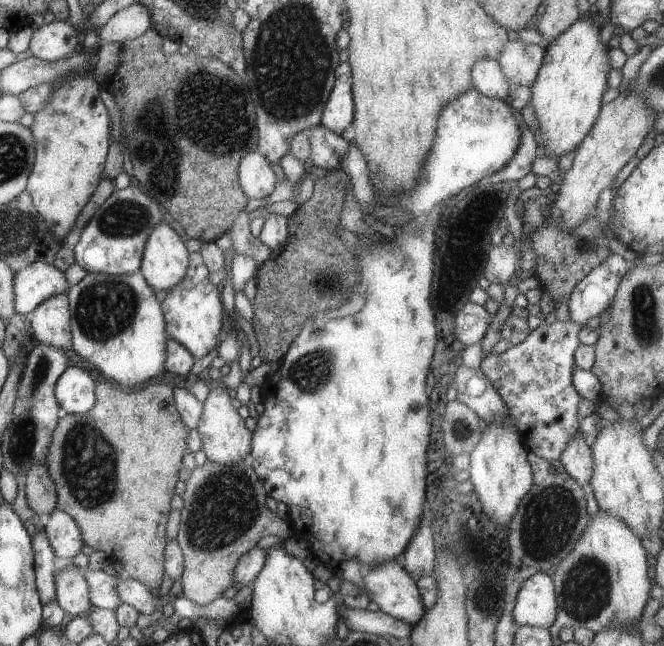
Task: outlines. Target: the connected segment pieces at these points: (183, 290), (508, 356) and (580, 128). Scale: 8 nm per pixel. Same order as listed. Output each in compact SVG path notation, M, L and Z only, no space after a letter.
M189 253L188 265L183 278L165 291L165 298L160 303L163 313L165 332L168 338L180 342L195 359L200 359L215 348L220 332L226 327L226 317L221 305L220 286L212 285L207 279L207 267L202 256Z
M555 321L545 325L541 323L533 329L519 344L511 346L502 353L487 354L481 359L481 372L486 374L494 389L502 398L518 430L521 444L528 452L536 454L539 458L552 461L564 451L565 443L576 435L579 425L578 402L579 394L571 382L571 373L574 366L573 353L578 345L578 332L580 324L571 321Z
M577 18L561 34L558 34L553 40L544 43L544 55L533 84L530 86L531 101L530 105L539 124L539 132L543 139L543 154L549 154L549 158L556 159L577 148L578 144L598 115L601 108L601 96L605 92L607 72L611 68L607 52L611 49L601 43L599 38L599 28L589 18Z

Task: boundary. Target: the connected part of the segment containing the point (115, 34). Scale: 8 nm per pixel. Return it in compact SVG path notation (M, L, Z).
M138 2L121 8L98 30L99 45L105 42L119 42L134 39L151 28L148 10Z

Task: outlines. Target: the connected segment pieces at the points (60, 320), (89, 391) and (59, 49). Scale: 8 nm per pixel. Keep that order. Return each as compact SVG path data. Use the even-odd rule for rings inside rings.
M66 293L50 296L29 315L30 329L37 342L64 351L71 350L70 312Z
M75 366L65 368L54 384L54 397L62 413L77 415L87 412L95 402L95 385L96 382L86 371Z
M53 21L32 29L28 52L47 62L72 55L79 48L77 32L69 22Z

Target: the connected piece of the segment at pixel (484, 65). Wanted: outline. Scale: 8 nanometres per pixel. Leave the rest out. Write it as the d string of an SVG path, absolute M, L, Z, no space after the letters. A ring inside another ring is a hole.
M481 59L470 68L474 88L486 97L508 101L510 80L501 72L497 61Z

